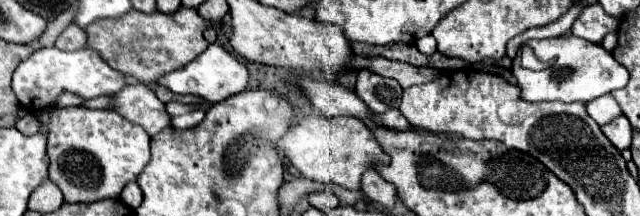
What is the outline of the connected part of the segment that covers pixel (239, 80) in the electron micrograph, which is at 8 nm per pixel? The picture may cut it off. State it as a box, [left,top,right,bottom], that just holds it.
[158,42,248,104]

